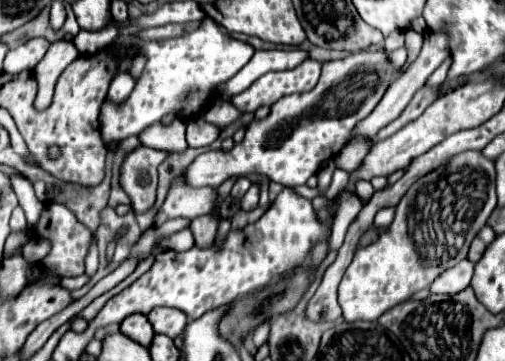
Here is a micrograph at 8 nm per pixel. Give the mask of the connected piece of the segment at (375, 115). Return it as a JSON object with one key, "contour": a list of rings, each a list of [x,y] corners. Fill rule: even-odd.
{"contour":[[[424,33],[424,45],[422,45],[422,51],[420,55],[408,65],[408,69],[404,73],[400,73],[396,77],[396,81],[390,85],[390,89],[386,91],[386,95],[382,97],[382,101],[376,105],[376,109],[370,113],[370,117],[362,119],[350,133],[350,141],[352,139],[368,139],[368,141],[376,141],[376,133],[386,127],[388,123],[394,121],[394,117],[398,117],[406,105],[410,103],[410,99],[414,97],[414,93],[426,83],[426,79],[432,75],[432,71],[450,55],[450,49],[446,45],[446,35],[434,35],[434,33]]]}

